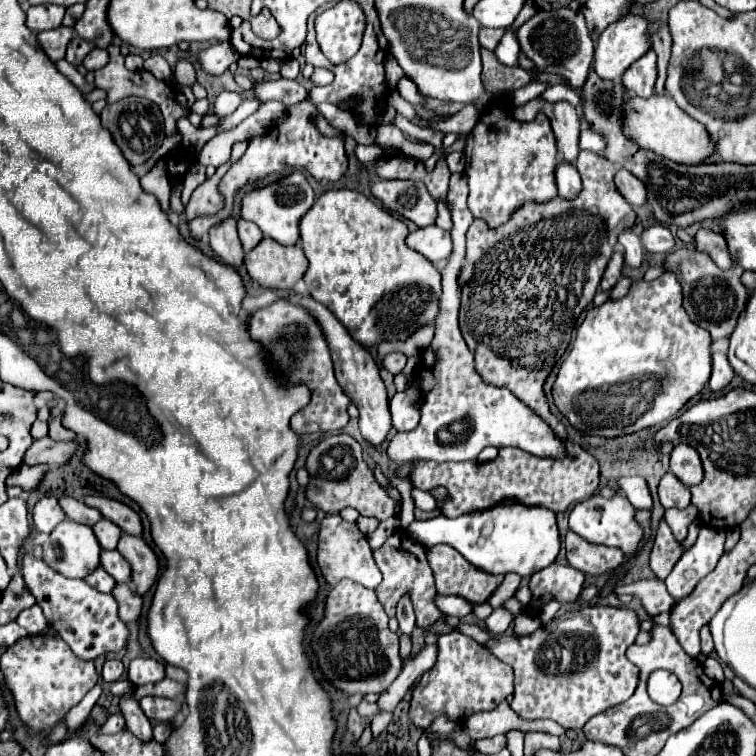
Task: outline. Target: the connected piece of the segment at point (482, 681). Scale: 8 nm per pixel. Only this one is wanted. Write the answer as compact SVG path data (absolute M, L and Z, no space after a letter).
M446 633L438 639L438 661L432 671L424 673L412 691L410 721L426 729L440 713L464 721L470 713L490 711L512 691L512 667L496 659L486 647L462 633Z

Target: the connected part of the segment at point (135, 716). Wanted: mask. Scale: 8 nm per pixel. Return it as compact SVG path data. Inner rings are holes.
M134 685L130 687L130 691L126 695L120 697L120 709L122 709L122 715L126 719L126 725L128 729L138 737L138 739L152 739L152 723L148 721L148 717L144 715L144 711L140 709L140 703L138 699L134 699Z

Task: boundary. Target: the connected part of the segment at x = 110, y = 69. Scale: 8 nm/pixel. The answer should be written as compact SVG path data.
M110 45L110 47L108 47L108 53L110 53L108 65L102 67L102 69L98 69L98 71L94 73L94 77L96 77L96 87L100 87L100 89L104 89L104 91L108 93L108 99L106 99L106 101L108 101L108 103L116 103L116 101L120 101L120 99L124 99L124 97L130 97L130 95L146 97L146 99L150 99L152 103L156 103L156 105L160 107L160 111L162 111L162 115L164 115L164 129L166 129L166 133L168 133L168 135L170 135L170 133L176 133L176 119L178 119L178 117L188 117L188 109L184 109L182 105L178 105L178 101L174 99L174 87L170 87L168 83L156 79L156 77L154 77L152 73L148 73L148 71L128 71L128 69L124 67L124 57L122 57L118 45Z

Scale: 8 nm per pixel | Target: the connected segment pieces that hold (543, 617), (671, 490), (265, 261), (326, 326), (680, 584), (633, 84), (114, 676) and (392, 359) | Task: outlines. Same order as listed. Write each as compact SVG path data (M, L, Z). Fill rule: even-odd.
M550 601L548 605L544 605L544 609L542 609L542 613L540 613L540 621L542 621L542 625L548 625L548 623L556 617L558 609L560 609L560 603L558 603L558 601Z
M666 473L662 477L658 493L660 493L660 503L664 505L664 509L670 509L670 507L684 509L690 505L690 489L684 487L672 473Z
M264 237L250 253L244 255L248 275L264 287L290 291L306 273L308 261L300 245L284 247Z
M304 293L300 297L300 301L294 301L294 303L304 307L306 311L312 311L312 315L316 315L316 321L320 323L320 327L322 327L326 339L328 339L328 347L330 347L330 355L332 355L338 385L344 389L344 393L352 399L352 403L360 411L362 437L372 445L380 445L386 439L388 431L392 429L392 417L390 417L390 409L388 409L386 387L384 387L384 383L378 375L378 365L376 365L374 357L370 355L370 351L366 347L362 347L360 343L356 343L356 339L350 337L348 329L332 315L332 311L328 311L322 303L314 301L308 293Z
M702 527L696 543L682 555L672 573L666 577L666 589L672 599L682 599L692 593L698 581L708 575L724 554L724 529Z
M650 49L636 63L632 63L632 67L624 71L622 83L638 97L650 97L654 93L654 83L656 83L656 53Z
M110 659L110 661L104 663L102 679L104 679L104 681L118 681L118 679L122 677L122 673L124 673L124 665L122 665L122 661L118 661L118 659Z
M398 351L388 353L388 355L384 357L382 365L384 365L384 369L388 369L392 375L396 375L396 373L400 373L400 371L404 369L404 365L406 365L406 355L404 355L404 353L398 353Z

